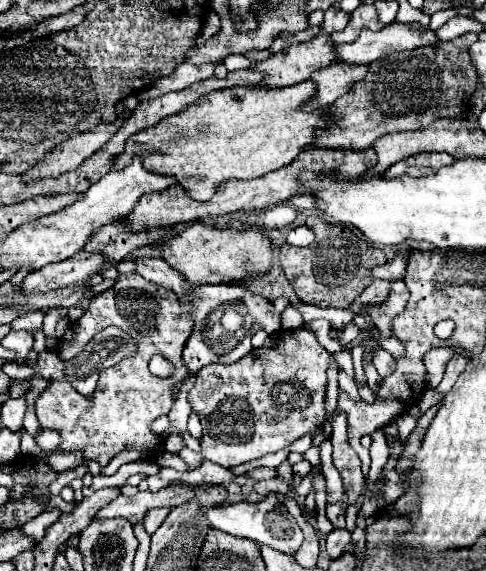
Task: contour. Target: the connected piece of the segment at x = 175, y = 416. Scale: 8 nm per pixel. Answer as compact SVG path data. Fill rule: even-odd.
M191 375L183 381L179 393L177 393L177 399L175 399L175 405L171 407L171 413L169 413L169 421L171 421L171 429L173 431L185 431L187 429L187 419L189 419L189 413L191 413L191 405L187 401L187 395L189 391L193 389L195 385L195 377L197 375Z

